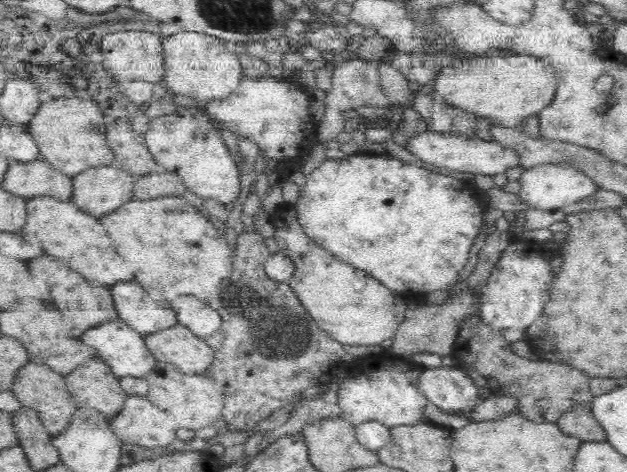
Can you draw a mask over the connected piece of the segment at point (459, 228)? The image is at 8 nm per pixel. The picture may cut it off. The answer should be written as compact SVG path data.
M387 154L325 159L305 177L305 185L295 203L303 232L339 260L365 270L387 288L405 292L407 296L425 296L433 290L445 290L453 285L467 264L469 252L483 226L483 208L475 203L476 189L471 183L407 164Z

